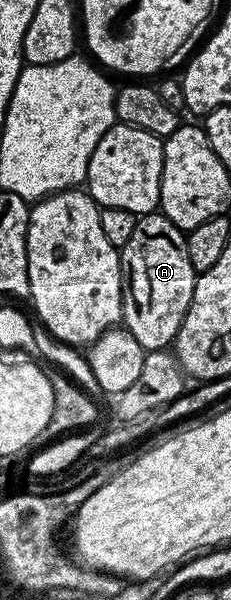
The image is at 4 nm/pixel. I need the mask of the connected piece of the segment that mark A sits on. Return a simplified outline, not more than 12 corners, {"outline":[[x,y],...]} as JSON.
{"outline":[[137,217],[120,250],[123,325],[176,341],[194,296],[185,231]]}

